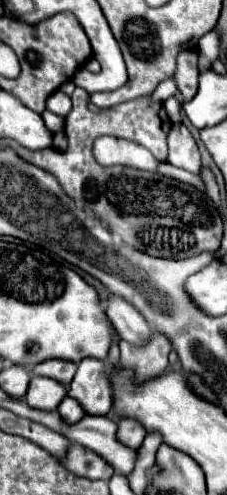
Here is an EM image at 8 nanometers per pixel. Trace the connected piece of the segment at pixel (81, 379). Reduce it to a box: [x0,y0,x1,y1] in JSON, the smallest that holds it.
[67,359,111,415]

